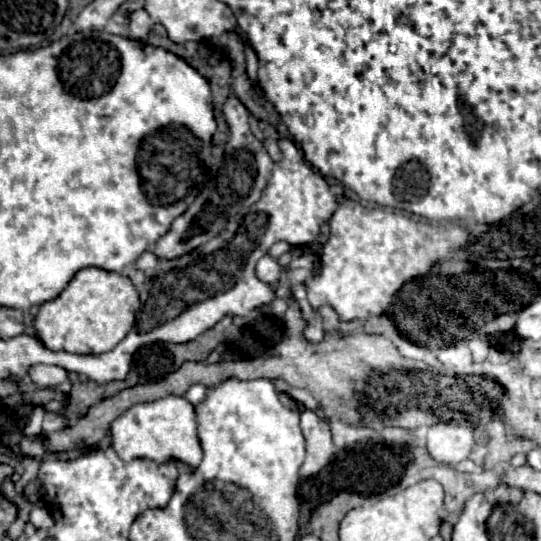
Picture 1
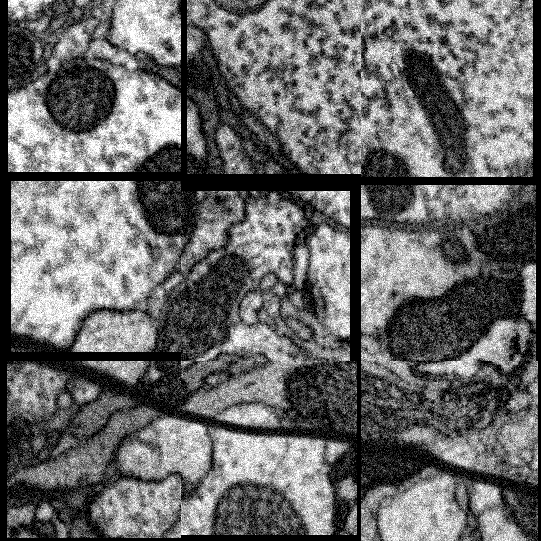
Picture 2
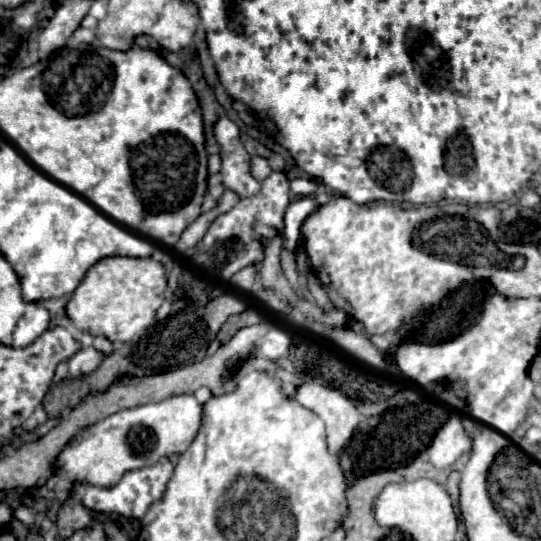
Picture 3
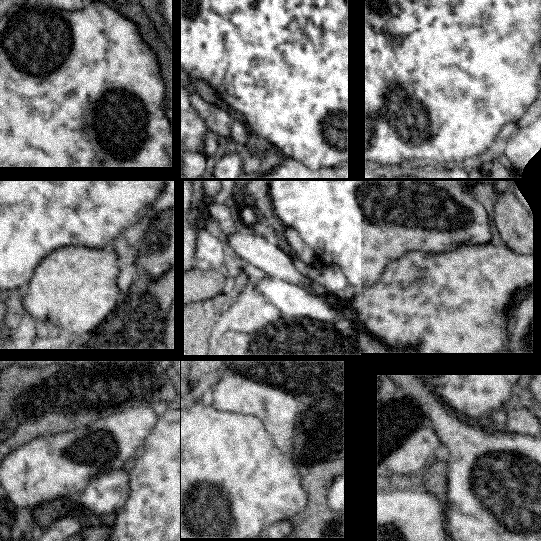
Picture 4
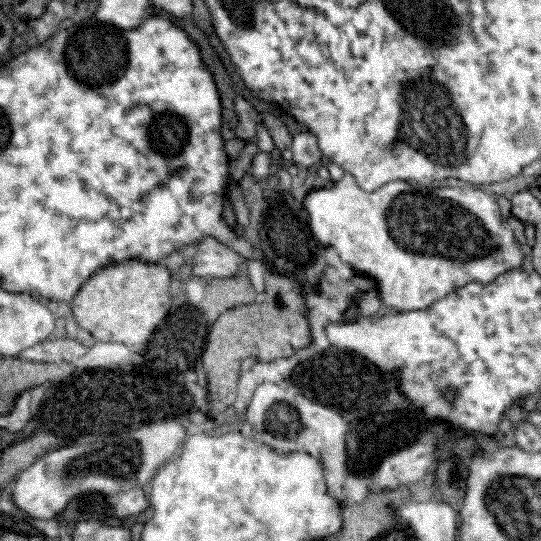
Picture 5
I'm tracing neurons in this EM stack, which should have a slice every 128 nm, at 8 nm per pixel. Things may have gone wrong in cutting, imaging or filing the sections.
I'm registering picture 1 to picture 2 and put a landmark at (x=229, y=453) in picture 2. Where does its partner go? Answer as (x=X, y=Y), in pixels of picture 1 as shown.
(x=207, y=448)

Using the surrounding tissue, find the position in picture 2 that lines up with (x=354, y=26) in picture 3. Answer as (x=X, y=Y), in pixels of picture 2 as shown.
(x=354, y=24)

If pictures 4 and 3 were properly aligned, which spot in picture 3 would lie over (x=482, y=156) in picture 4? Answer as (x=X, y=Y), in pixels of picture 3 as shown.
(x=516, y=191)

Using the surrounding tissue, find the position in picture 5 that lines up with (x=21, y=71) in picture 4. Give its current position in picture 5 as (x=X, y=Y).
(x=75, y=91)

